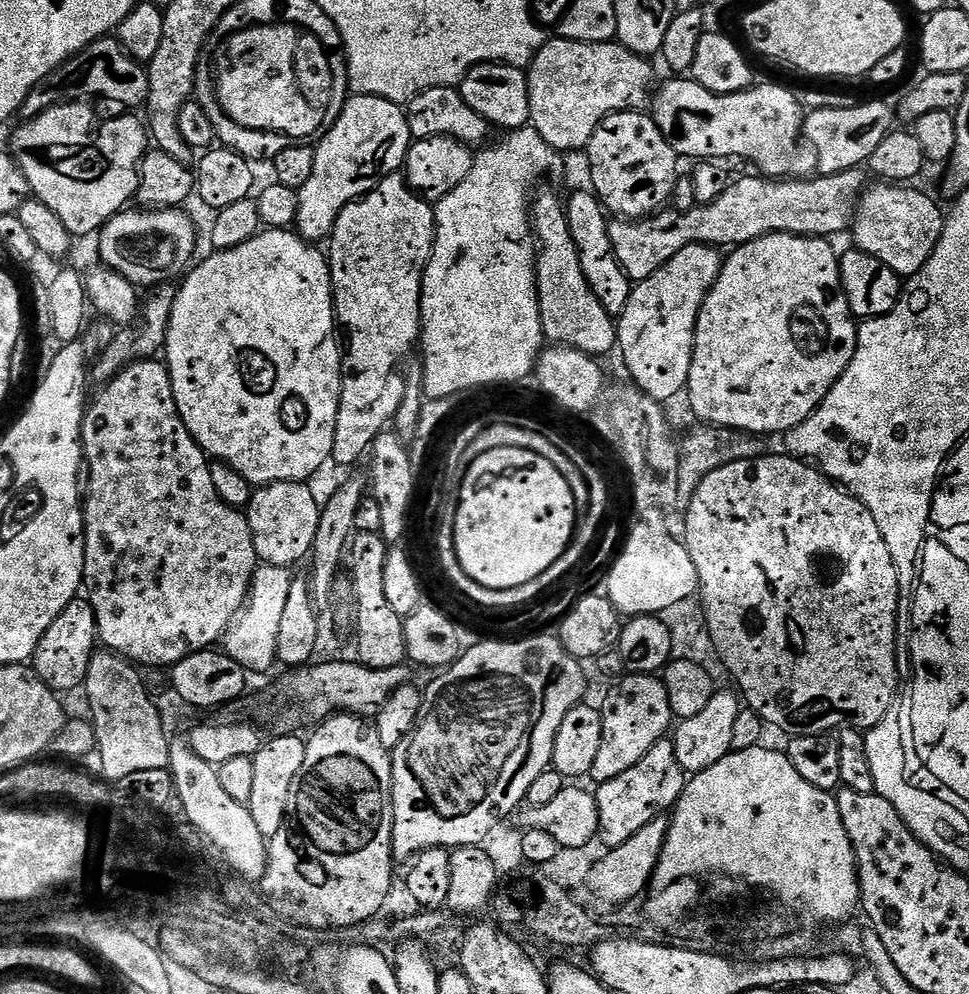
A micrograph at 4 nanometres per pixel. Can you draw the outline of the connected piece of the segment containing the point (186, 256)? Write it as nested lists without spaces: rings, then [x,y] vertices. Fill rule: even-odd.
[[[180,208],[132,211],[118,213],[100,229],[99,259],[102,264],[124,275],[135,286],[159,286],[183,277],[189,271],[192,255],[196,252],[195,222]]]

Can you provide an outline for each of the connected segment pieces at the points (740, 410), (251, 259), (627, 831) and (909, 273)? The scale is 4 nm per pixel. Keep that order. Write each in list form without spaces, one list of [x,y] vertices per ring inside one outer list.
[[[779,232],[758,238],[749,244],[741,244],[727,253],[722,270],[714,282],[712,289],[706,294],[702,302],[702,310],[698,314],[696,323],[696,341],[694,342],[694,354],[690,362],[690,378],[686,389],[688,404],[692,412],[700,422],[705,425],[736,428],[738,431],[767,434],[777,432],[783,434],[794,426],[806,422],[810,414],[814,414],[820,407],[820,403],[830,394],[830,390],[842,378],[846,366],[850,366],[850,358],[854,358],[856,349],[857,317],[853,316],[848,299],[842,286],[840,277],[840,256],[831,248],[827,239],[819,236],[795,236]]]
[[[268,228],[256,233],[254,238],[242,242],[242,246],[213,251],[200,265],[197,263],[179,281],[174,298],[174,310],[170,314],[166,363],[170,382],[174,386],[174,402],[178,402],[178,414],[186,422],[186,430],[198,442],[198,446],[213,461],[229,464],[254,486],[274,482],[307,482],[316,470],[330,460],[334,446],[334,430],[338,422],[340,405],[340,366],[342,348],[336,345],[338,321],[332,298],[332,271],[328,257],[315,243],[287,228]]]
[[[668,738],[659,740],[626,774],[618,774],[618,778],[610,778],[610,782],[595,789],[600,818],[599,843],[611,850],[622,846],[622,842],[630,842],[642,826],[676,807],[685,783],[686,773],[676,757],[675,743]]]
[[[880,182],[877,188],[869,187],[865,191],[860,207],[856,210],[854,233],[855,247],[866,254],[874,254],[890,270],[894,270],[902,278],[910,278],[926,266],[930,254],[934,254],[934,246],[938,246],[938,238],[942,238],[945,213],[924,192],[912,188],[916,186],[893,186],[888,182]]]

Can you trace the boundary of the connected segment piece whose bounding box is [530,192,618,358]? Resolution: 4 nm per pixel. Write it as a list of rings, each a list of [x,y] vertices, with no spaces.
[[[544,192],[531,201],[530,215],[535,235],[542,245],[536,261],[536,289],[545,341],[559,342],[587,356],[604,358],[611,348],[613,351],[617,347],[617,321],[602,310],[602,302],[594,298],[594,290],[590,290],[590,282],[586,282],[586,274],[582,274],[582,262],[578,262],[578,246],[574,246],[570,234],[565,201],[552,192]]]

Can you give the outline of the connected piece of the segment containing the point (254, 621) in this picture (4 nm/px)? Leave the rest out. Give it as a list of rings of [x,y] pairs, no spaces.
[[[260,564],[252,576],[248,602],[222,641],[223,651],[249,673],[268,672],[272,667],[277,667],[278,629],[290,595],[293,575],[292,568]]]

